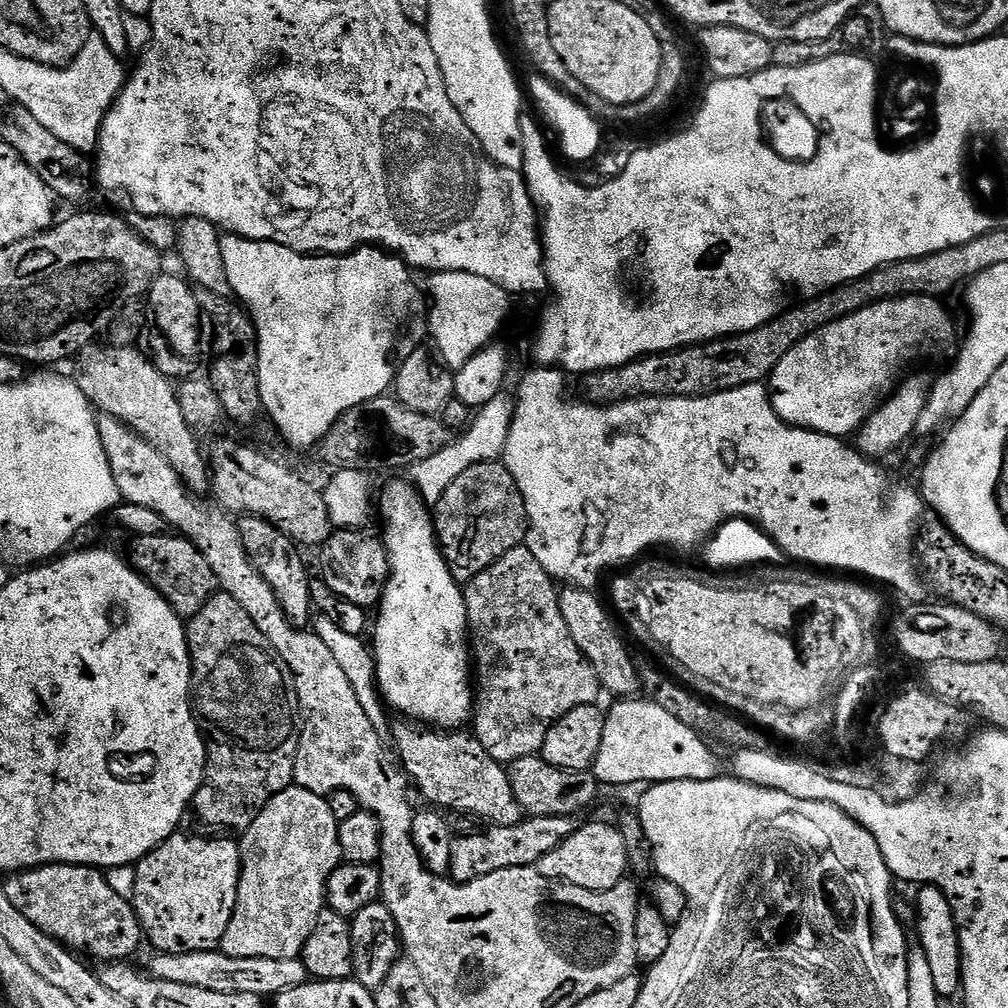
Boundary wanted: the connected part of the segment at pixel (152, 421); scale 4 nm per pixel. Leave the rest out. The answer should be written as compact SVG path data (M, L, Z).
M96 342L84 349L78 357L80 376L75 377L76 385L82 390L97 413L121 420L146 442L150 442L164 455L166 462L174 466L189 492L204 498L210 492L210 460L196 441L197 433L186 422L182 414L180 394L177 385L150 362L150 358L136 346L117 346Z

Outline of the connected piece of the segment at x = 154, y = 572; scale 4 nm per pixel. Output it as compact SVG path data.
M165 534L162 536L137 536L131 541L132 556L130 563L166 602L182 618L190 618L206 606L206 602L218 591L216 575L210 562L206 562L206 554L198 550L189 540L179 534Z

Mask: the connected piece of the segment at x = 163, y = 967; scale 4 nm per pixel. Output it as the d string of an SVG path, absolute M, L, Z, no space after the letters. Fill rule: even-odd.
M222 951L195 952L194 954L170 954L162 952L153 955L153 960L146 965L147 971L156 980L178 982L178 986L198 986L202 990L214 990L226 994L254 994L265 998L274 998L294 986L308 983L310 977L303 959L297 958L230 958Z

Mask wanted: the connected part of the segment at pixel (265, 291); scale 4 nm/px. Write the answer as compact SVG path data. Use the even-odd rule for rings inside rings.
M225 235L222 239L222 262L226 262L226 278L232 287L231 295L246 309L256 325L256 338L260 353L258 354L258 382L260 383L260 407L272 419L272 424L284 435L288 444L296 448L315 449L320 439L326 435L338 422L346 410L366 402L370 398L385 395L395 385L398 375L398 359L396 348L411 350L419 348L425 343L426 333L429 331L429 305L426 303L425 293L416 285L413 269L409 268L399 255L393 254L379 246L365 246L349 252L346 256L322 256L319 254L305 254L295 252L274 242L265 240L248 240L244 236Z

